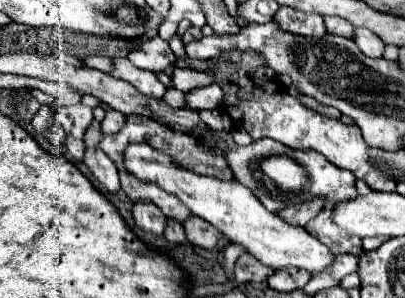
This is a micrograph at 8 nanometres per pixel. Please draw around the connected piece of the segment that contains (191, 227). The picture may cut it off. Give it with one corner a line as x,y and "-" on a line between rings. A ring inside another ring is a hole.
193,216
193,218
191,218
189,222
185,222
183,226
185,226
187,238
189,238
191,244
201,246
201,248
205,248
205,250
217,250
217,248
219,248
223,234
221,234
215,226
209,226
209,222

